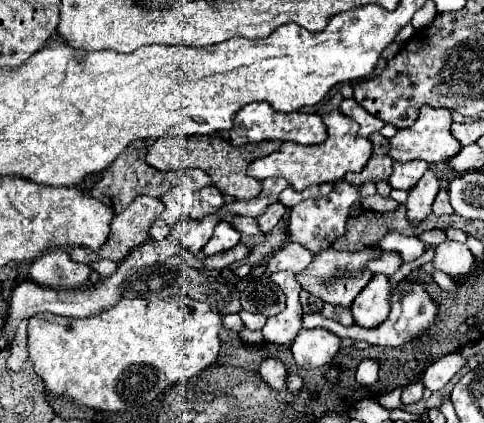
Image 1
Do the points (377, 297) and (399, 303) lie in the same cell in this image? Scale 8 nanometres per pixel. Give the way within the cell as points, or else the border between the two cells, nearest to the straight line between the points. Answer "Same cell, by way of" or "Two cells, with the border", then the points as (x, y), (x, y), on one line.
Two cells, with the border (353, 325), (359, 326), (361, 329), (372, 329), (385, 322), (386, 318), (390, 315), (389, 299), (391, 287)

